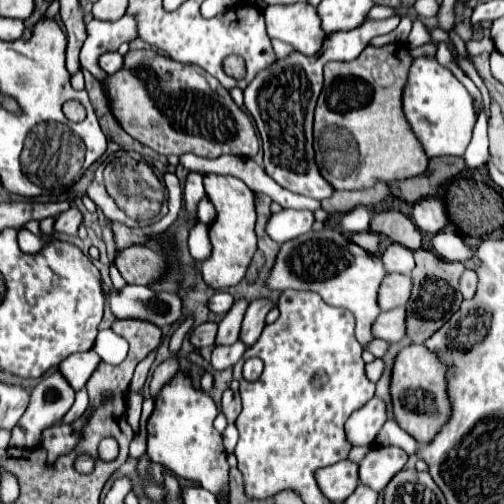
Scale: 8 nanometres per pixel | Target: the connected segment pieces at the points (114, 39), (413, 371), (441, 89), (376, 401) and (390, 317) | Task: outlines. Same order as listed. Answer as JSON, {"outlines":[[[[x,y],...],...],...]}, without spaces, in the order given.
{"outlines":[[[[123,16],[117,22],[91,20],[87,24],[87,40],[81,48],[81,68],[89,70],[99,84],[105,82],[107,72],[99,66],[99,56],[105,52],[115,52],[123,42],[131,42],[137,36],[135,20]]],[[[411,344],[399,352],[391,380],[393,410],[399,426],[419,444],[429,444],[451,418],[451,400],[447,394],[447,366],[435,352],[423,344]]],[[[415,58],[407,80],[407,90],[403,94],[403,110],[407,114],[407,120],[411,122],[411,128],[415,128],[415,136],[419,138],[419,142],[423,142],[427,156],[433,158],[465,154],[477,122],[473,96],[451,74],[451,70],[443,68],[437,60]]],[[[371,398],[363,410],[357,410],[349,420],[347,420],[347,438],[351,438],[353,446],[363,446],[363,444],[373,444],[381,426],[387,420],[387,408],[381,398]]],[[[395,308],[389,312],[381,312],[373,326],[375,338],[383,338],[389,342],[399,342],[407,336],[407,308]]]]}

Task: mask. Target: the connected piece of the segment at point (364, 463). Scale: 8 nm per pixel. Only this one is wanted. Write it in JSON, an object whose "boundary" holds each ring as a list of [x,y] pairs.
{"boundary":[[[373,446],[359,464],[359,480],[365,486],[381,492],[391,478],[405,468],[407,458],[407,452],[397,446]]]}

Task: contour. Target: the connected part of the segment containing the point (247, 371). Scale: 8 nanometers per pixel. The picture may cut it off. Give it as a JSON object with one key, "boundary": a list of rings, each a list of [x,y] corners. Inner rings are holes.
{"boundary":[[[251,358],[246,360],[243,366],[243,377],[247,381],[255,381],[262,374],[264,364],[259,358]]]}

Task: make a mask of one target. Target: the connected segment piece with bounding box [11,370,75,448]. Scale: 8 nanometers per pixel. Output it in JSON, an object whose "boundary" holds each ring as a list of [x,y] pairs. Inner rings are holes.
{"boundary":[[[59,370],[45,376],[31,392],[31,402],[13,428],[11,446],[35,448],[41,442],[41,430],[57,424],[73,406],[75,390]]]}

